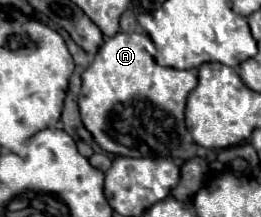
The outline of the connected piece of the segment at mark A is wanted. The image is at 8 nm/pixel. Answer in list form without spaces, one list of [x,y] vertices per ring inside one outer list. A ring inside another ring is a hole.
[[[119,31],[117,35],[105,39],[95,55],[95,61],[83,73],[83,87],[79,93],[81,119],[85,129],[93,135],[95,143],[107,153],[125,157],[169,157],[187,133],[185,101],[189,91],[197,85],[197,75],[195,71],[161,67],[152,54],[154,50],[155,45],[148,35]]]

